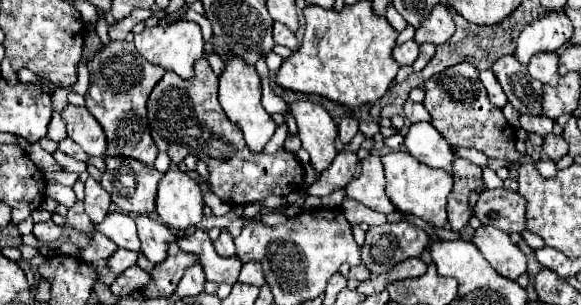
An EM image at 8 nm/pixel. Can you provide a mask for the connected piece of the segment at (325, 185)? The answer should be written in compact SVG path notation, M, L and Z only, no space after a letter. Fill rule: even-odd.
M339 152L331 166L321 172L319 180L305 188L305 196L327 196L333 190L341 190L347 186L347 182L355 176L355 166L357 166L357 154L355 152Z

